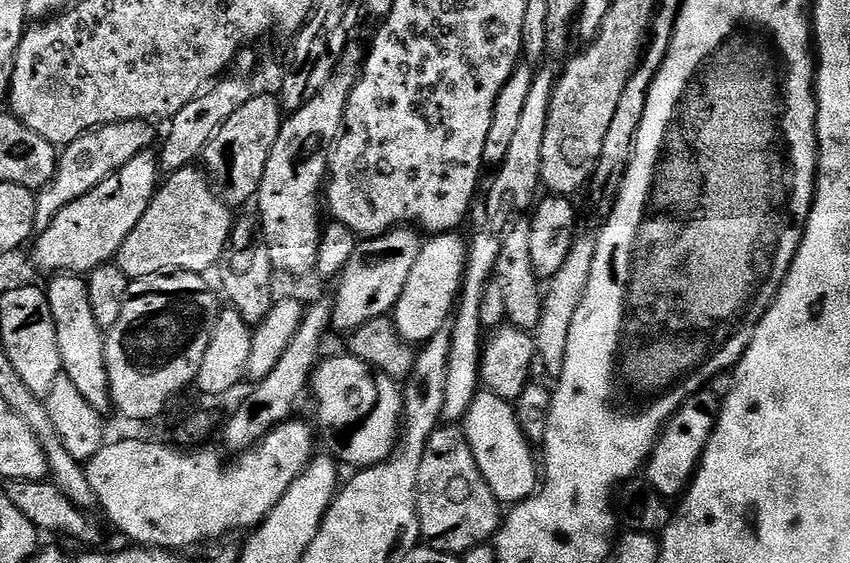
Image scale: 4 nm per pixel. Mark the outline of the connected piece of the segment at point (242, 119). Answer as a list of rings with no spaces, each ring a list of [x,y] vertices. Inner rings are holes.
[[[253,94],[246,106],[238,106],[238,110],[234,110],[234,114],[222,122],[214,138],[210,138],[204,147],[203,171],[229,209],[237,210],[243,204],[251,205],[255,201],[262,174],[266,174],[270,150],[274,150],[274,142],[278,142],[280,127],[284,125],[285,119],[286,113],[275,95]]]

